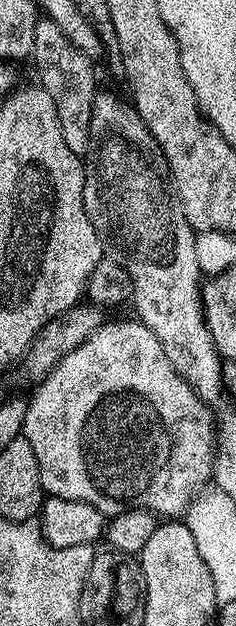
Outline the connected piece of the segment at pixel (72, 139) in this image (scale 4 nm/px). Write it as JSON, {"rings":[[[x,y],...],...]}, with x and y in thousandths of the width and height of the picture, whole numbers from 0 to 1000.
{"rings":[[[203,29],[157,34],[131,93],[136,97],[148,96],[157,105],[165,134],[233,165],[284,236],[331,249],[364,248],[386,222],[381,198],[398,157],[419,145],[394,109],[398,97],[360,85],[331,81],[322,73],[275,59],[258,45]]]}

